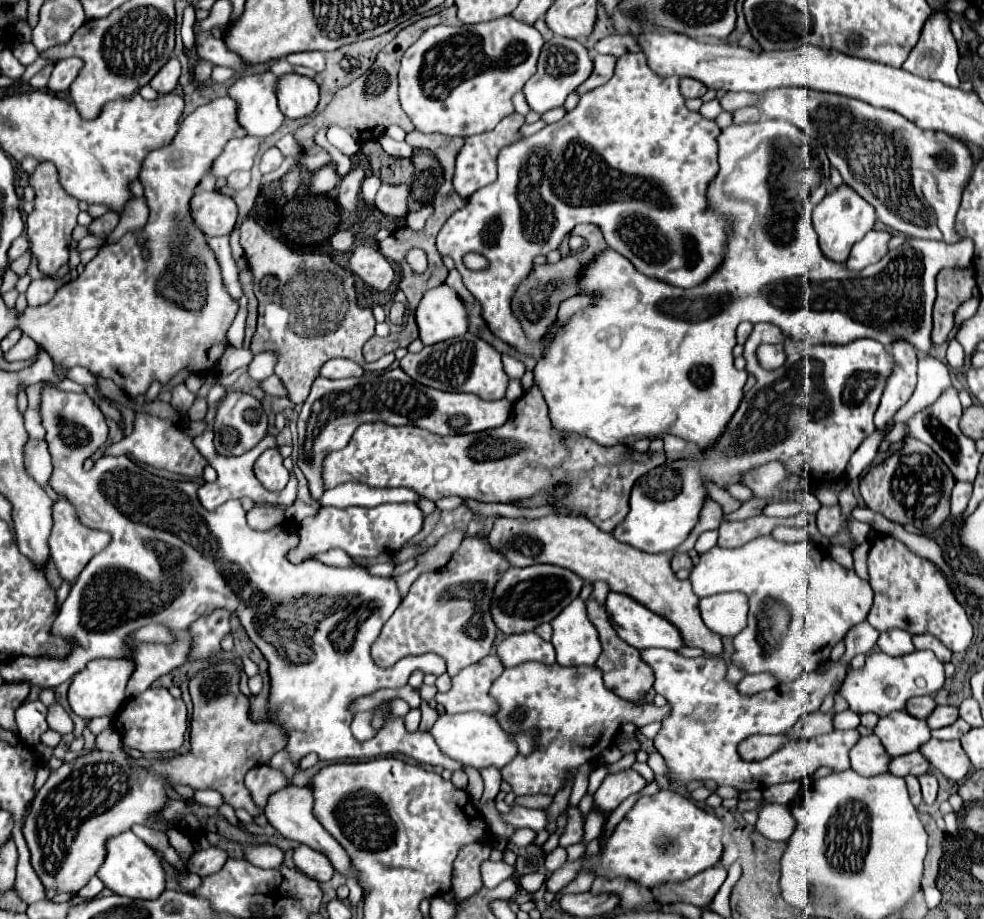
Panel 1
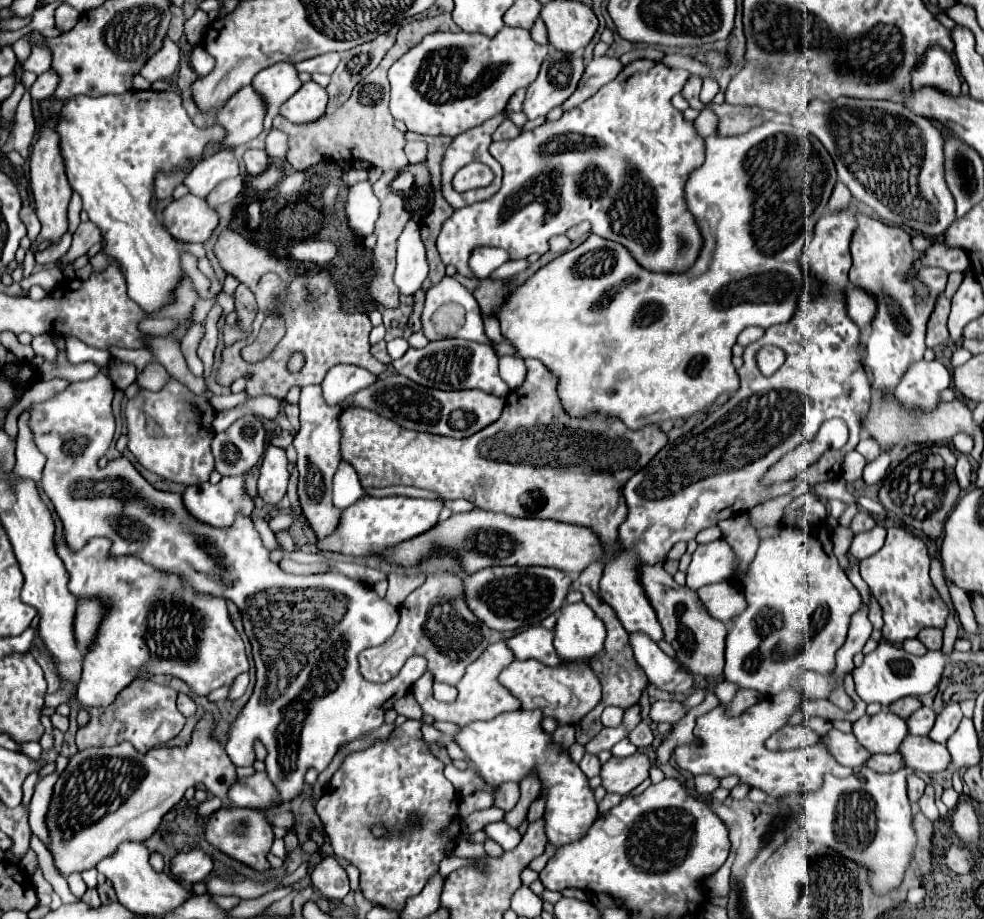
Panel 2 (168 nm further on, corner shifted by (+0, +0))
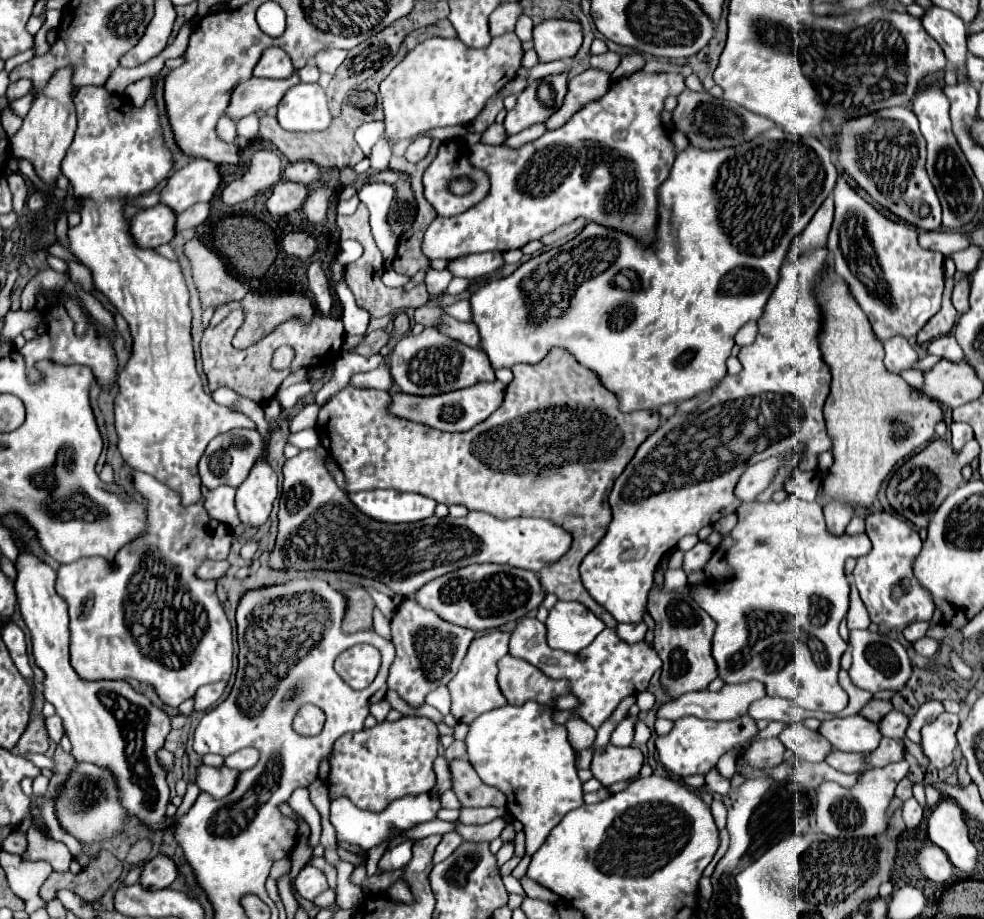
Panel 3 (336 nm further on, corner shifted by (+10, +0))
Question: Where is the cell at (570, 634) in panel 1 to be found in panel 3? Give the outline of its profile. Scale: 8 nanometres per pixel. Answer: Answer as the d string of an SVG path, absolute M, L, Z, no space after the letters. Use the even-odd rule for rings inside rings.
M558 601L546 619L548 645L552 649L578 653L588 647L606 627L588 607L578 601Z

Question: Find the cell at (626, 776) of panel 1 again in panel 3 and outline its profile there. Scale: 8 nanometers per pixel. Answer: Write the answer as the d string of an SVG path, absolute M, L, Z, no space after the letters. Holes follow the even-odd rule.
M608 743L604 749L594 749L590 771L604 787L608 787L632 775L638 775L642 763L644 763L644 755L640 749L616 747Z

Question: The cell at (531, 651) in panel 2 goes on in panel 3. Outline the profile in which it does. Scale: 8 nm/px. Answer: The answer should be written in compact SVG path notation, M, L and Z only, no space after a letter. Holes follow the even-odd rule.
M526 617L516 625L510 637L510 655L532 663L552 679L566 679L570 683L572 689L570 693L578 697L580 705L570 711L556 711L554 713L556 723L566 723L572 717L580 717L594 729L598 729L614 713L614 709L620 705L624 697L646 691L652 675L658 671L656 651L650 643L638 641L628 645L616 635L614 629L604 629L592 641L592 645L582 649L578 655L554 651L546 643L546 625L540 623L536 617Z

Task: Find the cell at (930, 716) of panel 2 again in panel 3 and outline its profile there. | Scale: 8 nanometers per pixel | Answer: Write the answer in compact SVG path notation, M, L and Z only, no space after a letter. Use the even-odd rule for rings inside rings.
M892 711L888 715L882 717L882 721L878 723L878 729L882 733L882 737L892 737L892 739L902 739L906 735L906 727L908 727L908 717L900 711Z

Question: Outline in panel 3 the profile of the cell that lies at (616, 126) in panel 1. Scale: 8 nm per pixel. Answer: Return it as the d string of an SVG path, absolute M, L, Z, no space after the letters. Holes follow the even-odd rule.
M634 73L630 77L622 77L618 81L612 81L612 87L608 89L608 93L598 99L598 101L592 101L588 103L586 107L582 107L566 125L562 125L560 129L556 131L546 131L540 139L532 141L532 143L526 143L524 147L520 149L510 149L510 147L504 147L504 145L482 145L482 143L476 143L472 145L468 151L470 151L470 163L474 167L482 167L486 171L486 175L492 175L492 187L488 191L488 195L474 207L470 207L468 211L464 211L462 215L456 215L456 217L436 217L426 235L424 235L424 243L422 243L422 253L428 257L428 259L458 259L458 257L464 257L464 255L470 255L470 253L482 253L482 251L506 251L506 249L520 249L524 247L528 241L532 239L540 239L542 235L554 231L556 227L564 225L564 223L570 223L574 221L576 217L586 217L588 221L594 221L594 223L600 223L600 225L606 225L606 227L614 227L614 229L622 229L622 231L628 231L636 237L640 237L642 243L648 243L652 241L652 233L656 231L656 189L662 185L662 181L668 177L670 169L672 169L672 163L674 163L674 145L670 141L670 137L666 135L662 123L660 123L660 111L664 109L664 99L670 97L670 95L680 95L684 91L684 77L678 75L678 73Z

